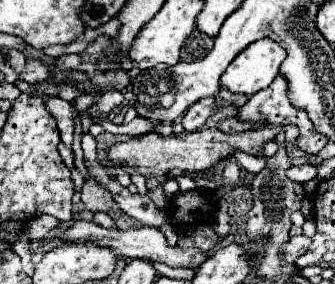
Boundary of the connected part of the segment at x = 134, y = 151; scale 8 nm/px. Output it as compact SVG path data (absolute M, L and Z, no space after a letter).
M263 125L259 129L247 131L247 133L235 133L235 135L227 135L219 129L203 129L203 131L195 131L195 133L181 133L181 135L171 135L171 137L163 137L155 131L139 135L139 137L131 137L123 143L115 143L111 147L107 147L107 159L113 161L117 167L121 167L123 171L131 173L131 171L143 171L143 169L151 169L151 171L159 171L159 173L169 173L175 167L191 173L191 171L205 171L211 169L219 159L229 157L235 149L241 149L249 155L257 155L261 153L261 145L265 141L275 139L275 135L281 131L281 127L277 125Z

